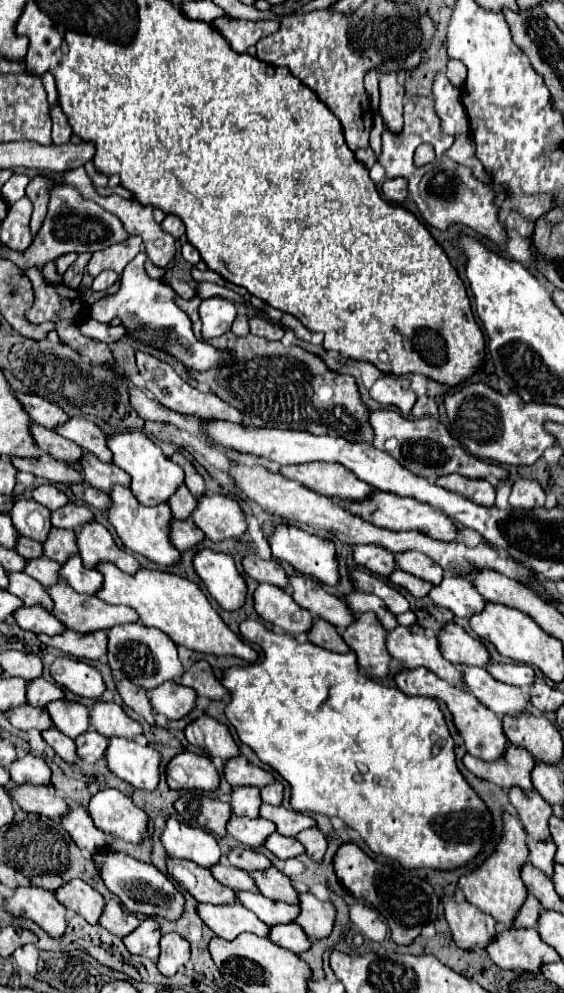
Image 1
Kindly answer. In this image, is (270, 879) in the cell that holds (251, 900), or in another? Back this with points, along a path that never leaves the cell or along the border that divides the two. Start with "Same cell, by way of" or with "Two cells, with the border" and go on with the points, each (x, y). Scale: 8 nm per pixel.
Two cells, with the border (258, 891), (263, 896), (269, 898), (269, 900), (283, 901), (287, 904), (299, 905)

